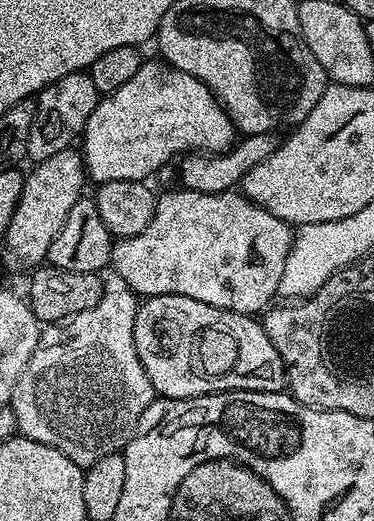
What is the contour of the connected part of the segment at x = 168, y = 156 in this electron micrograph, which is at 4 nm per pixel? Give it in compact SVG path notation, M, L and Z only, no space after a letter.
M155 61L156 63L141 62L138 73L134 73L134 77L130 77L130 81L126 81L126 85L122 85L122 89L113 91L111 95L105 95L97 102L94 113L90 113L90 121L86 121L84 126L84 134L82 136L82 154L84 157L84 170L89 180L93 179L93 184L99 185L110 181L134 181L135 179L144 181L149 177L155 176L160 168L167 167L173 161L172 155L175 157L183 156L189 152L211 152L219 153L229 150L233 146L234 140L237 138L238 132L232 125L232 118L228 116L228 112L224 110L223 103L216 98L215 93L208 88L202 81L198 81L198 77L190 77L190 73L182 73L177 67L171 67L169 63L163 61Z

